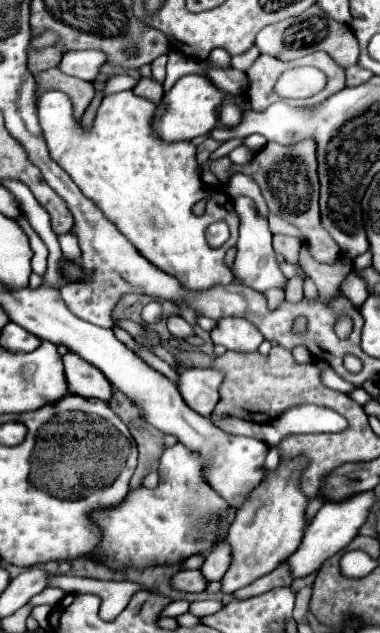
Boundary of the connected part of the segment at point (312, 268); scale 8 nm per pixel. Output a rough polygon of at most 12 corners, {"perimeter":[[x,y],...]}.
{"perimeter":[[301,250],[301,268],[321,298],[335,298],[353,270],[351,260],[319,264]]}

